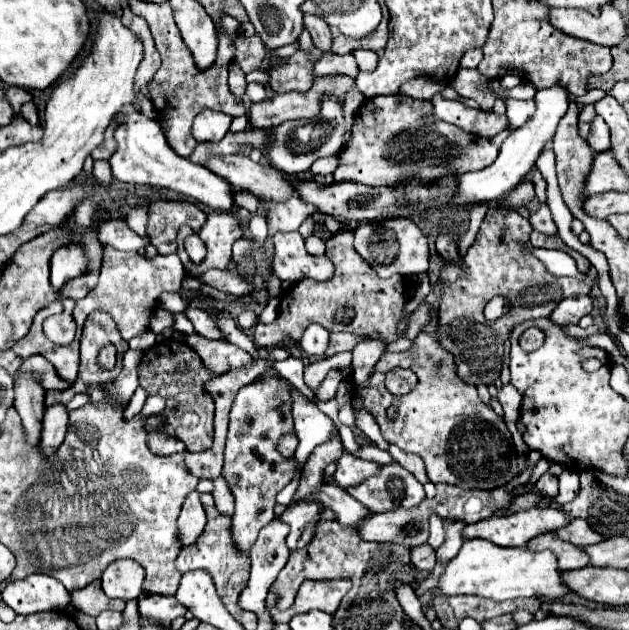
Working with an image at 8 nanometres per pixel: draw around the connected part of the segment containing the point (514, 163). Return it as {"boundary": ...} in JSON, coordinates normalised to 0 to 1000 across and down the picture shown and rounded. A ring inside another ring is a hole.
{"boundary":[[[887,132],[887,135],[878,135],[871,141],[855,141],[849,160],[852,160],[852,176],[830,202],[811,208],[811,214],[804,217],[804,224],[795,233],[792,252],[760,275],[734,275],[728,281],[728,303],[715,322],[719,329],[789,319],[798,310],[811,306],[824,294],[824,287],[852,262],[852,252],[859,249],[868,224],[881,217],[884,198],[897,186],[900,173],[906,167],[906,151],[903,151],[903,141],[893,132]]]}

